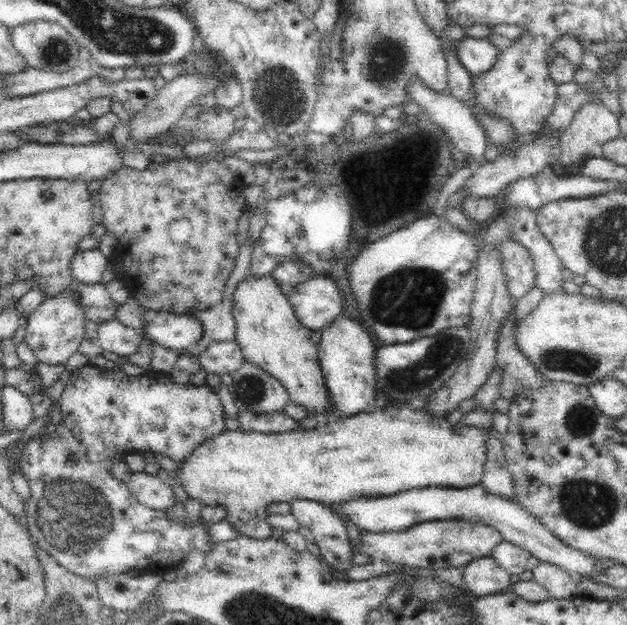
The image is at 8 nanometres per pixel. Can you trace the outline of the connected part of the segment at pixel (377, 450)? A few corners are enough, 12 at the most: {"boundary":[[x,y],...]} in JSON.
{"boundary":[[407,402],[223,431],[175,473],[265,540],[265,506],[481,484],[488,430]]}

